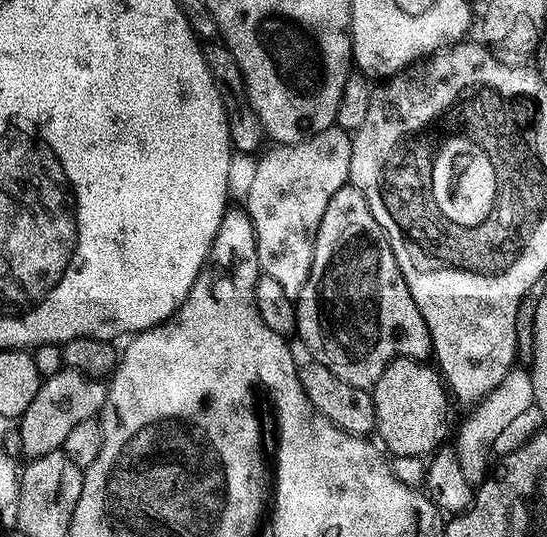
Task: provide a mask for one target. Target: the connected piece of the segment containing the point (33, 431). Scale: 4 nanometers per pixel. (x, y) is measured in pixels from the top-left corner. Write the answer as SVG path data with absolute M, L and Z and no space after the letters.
M68 368L46 377L39 385L37 398L29 402L29 410L25 410L17 420L19 444L24 454L27 458L34 458L60 451L69 433L81 422L96 419L102 413L106 401L107 384L98 377Z

